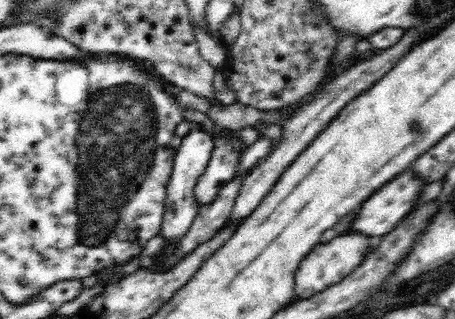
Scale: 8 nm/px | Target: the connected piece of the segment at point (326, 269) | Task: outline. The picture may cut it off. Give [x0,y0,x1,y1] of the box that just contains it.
[294,232,376,300]

